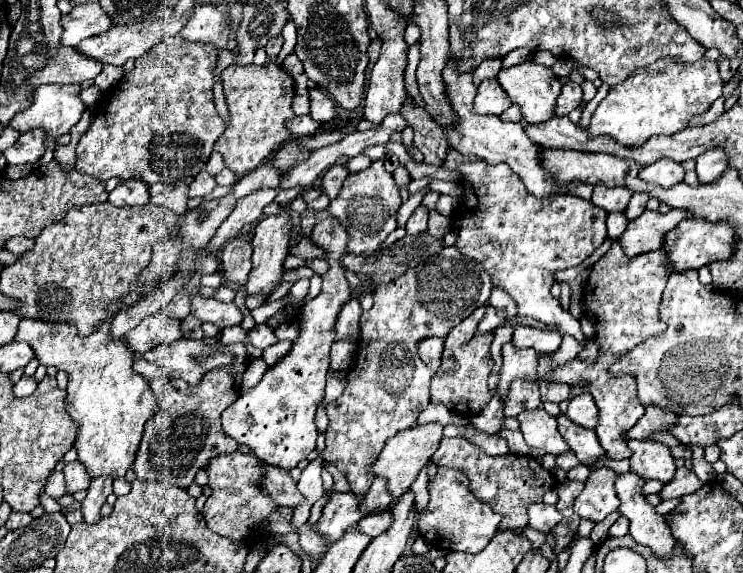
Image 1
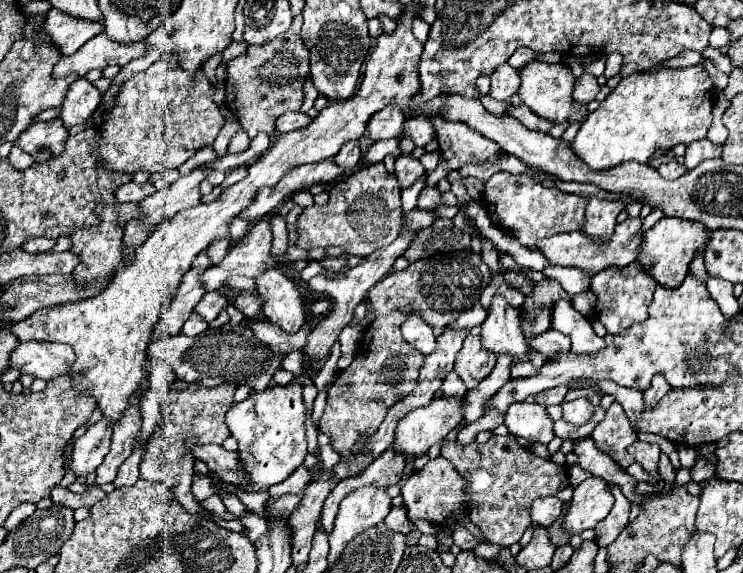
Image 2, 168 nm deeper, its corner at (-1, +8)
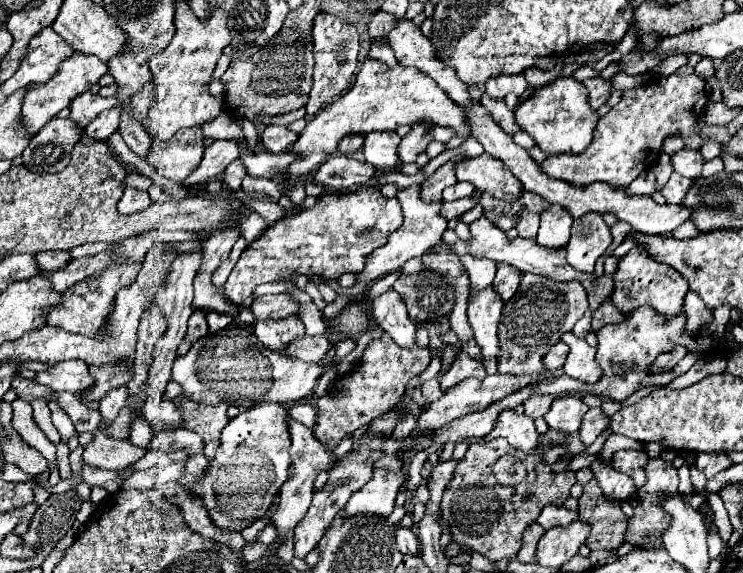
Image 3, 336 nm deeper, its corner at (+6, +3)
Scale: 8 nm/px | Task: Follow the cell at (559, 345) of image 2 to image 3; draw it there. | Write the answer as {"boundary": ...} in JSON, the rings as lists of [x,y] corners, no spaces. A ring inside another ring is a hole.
{"boundary":[[[559,342],[559,344],[553,346],[553,348],[549,350],[549,354],[543,358],[545,368],[547,368],[547,370],[561,368],[561,366],[565,364],[565,360],[567,360],[567,354],[569,354],[569,346],[563,344],[563,342]]]}

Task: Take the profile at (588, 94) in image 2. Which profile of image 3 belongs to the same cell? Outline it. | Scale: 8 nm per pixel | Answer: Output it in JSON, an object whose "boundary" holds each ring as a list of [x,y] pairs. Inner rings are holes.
{"boundary":[[[601,76],[587,78],[587,80],[583,80],[583,84],[585,84],[585,88],[589,90],[589,104],[591,104],[593,110],[601,108],[601,106],[609,100],[609,96],[611,96],[611,92],[613,92],[611,80],[605,80],[605,78],[601,78]]]}

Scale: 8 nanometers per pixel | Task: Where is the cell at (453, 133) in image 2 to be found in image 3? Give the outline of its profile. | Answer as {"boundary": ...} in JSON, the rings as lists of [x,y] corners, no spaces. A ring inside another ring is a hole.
{"boundary":[[[489,154],[459,162],[455,172],[457,180],[467,180],[477,188],[477,192],[499,200],[515,200],[523,192],[523,184],[509,172],[509,168]]]}

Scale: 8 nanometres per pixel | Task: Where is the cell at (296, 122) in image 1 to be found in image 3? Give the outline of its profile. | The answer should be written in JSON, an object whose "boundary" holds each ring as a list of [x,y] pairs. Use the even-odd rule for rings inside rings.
{"boundary":[[[267,126],[265,132],[261,134],[261,144],[265,146],[267,152],[279,154],[279,152],[287,150],[291,144],[295,144],[297,138],[299,138],[299,134],[291,132],[287,126]]]}

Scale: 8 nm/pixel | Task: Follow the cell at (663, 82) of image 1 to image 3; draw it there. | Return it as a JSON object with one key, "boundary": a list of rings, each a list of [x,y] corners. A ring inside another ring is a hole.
{"boundary":[[[681,66],[667,78],[645,84],[637,90],[625,90],[625,96],[617,106],[607,112],[593,134],[593,142],[583,154],[571,156],[547,156],[539,166],[549,178],[565,180],[575,186],[589,186],[593,182],[605,182],[615,188],[629,186],[643,170],[651,168],[659,154],[663,140],[671,134],[679,134],[685,140],[685,148],[699,150],[703,138],[695,134],[695,124],[705,110],[709,96],[705,92],[705,80],[695,74],[691,66]]]}

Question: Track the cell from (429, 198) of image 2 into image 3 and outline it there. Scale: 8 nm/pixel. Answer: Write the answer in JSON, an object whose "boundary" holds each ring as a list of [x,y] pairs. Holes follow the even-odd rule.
{"boundary":[[[457,154],[453,156],[449,162],[445,162],[443,166],[439,166],[431,176],[425,178],[425,182],[421,184],[421,196],[425,202],[441,202],[441,192],[447,186],[457,184],[455,172],[453,172],[453,164],[457,164],[457,160],[465,160],[465,154]]]}

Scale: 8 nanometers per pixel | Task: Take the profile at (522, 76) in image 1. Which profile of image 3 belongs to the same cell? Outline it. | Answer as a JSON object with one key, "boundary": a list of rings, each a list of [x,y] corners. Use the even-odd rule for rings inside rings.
{"boundary":[[[557,78],[515,110],[515,120],[545,154],[581,154],[593,140],[597,126],[597,112],[587,102],[587,92],[575,78]]]}

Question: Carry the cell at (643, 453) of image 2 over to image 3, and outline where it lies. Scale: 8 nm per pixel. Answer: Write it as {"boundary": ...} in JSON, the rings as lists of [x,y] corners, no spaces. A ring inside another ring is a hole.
{"boundary":[[[619,450],[613,454],[611,464],[619,472],[625,472],[627,476],[631,476],[635,486],[641,488],[647,482],[647,476],[645,476],[647,460],[649,460],[649,456],[645,450]]]}

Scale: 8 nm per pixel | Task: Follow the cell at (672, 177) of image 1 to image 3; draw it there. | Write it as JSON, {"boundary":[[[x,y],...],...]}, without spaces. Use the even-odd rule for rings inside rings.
{"boundary":[[[673,172],[671,178],[669,178],[669,182],[665,184],[665,188],[661,190],[661,194],[665,196],[665,200],[669,204],[681,204],[683,198],[685,198],[685,194],[687,194],[687,190],[689,190],[689,184],[693,184],[693,180],[683,178],[677,172]]]}

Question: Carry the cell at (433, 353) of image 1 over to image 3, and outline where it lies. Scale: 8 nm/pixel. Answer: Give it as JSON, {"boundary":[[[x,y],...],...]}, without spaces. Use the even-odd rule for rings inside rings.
{"boundary":[[[389,288],[385,294],[373,298],[371,314],[375,322],[403,348],[417,346],[415,342],[415,322],[409,318],[405,302],[401,296]]]}

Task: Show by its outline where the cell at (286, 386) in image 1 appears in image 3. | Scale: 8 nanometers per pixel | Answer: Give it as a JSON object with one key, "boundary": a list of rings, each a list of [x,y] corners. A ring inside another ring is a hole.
{"boundary":[[[259,404],[245,410],[237,418],[229,420],[221,430],[219,442],[217,454],[213,456],[203,480],[185,486],[185,490],[205,502],[213,524],[241,532],[255,518],[265,516],[275,494],[289,478],[291,440],[287,430],[287,410],[281,408],[281,404]]]}

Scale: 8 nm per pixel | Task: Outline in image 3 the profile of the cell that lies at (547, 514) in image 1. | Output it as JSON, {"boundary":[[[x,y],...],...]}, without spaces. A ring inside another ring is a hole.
{"boundary":[[[547,506],[539,514],[537,524],[541,524],[545,530],[551,530],[555,526],[569,526],[573,524],[573,520],[577,520],[577,512],[571,512],[561,506]]]}

